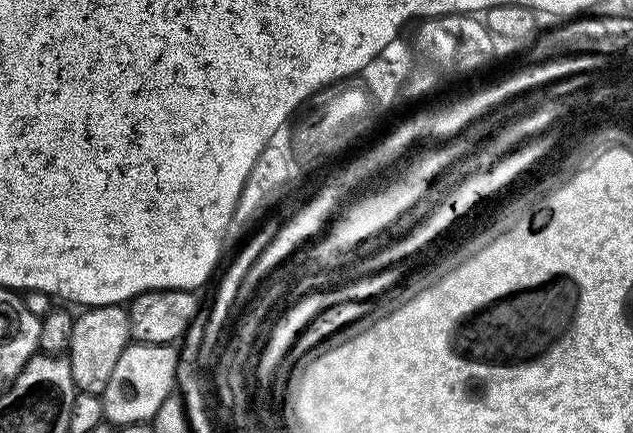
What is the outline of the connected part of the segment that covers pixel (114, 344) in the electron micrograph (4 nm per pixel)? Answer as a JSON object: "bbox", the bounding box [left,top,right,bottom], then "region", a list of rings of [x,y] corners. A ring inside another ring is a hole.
{"bbox":[68,306,128,396],"region":[[[121,306],[88,307],[73,316],[68,340],[70,372],[75,388],[83,395],[101,396],[108,385],[110,367],[128,346],[128,324]]]}

